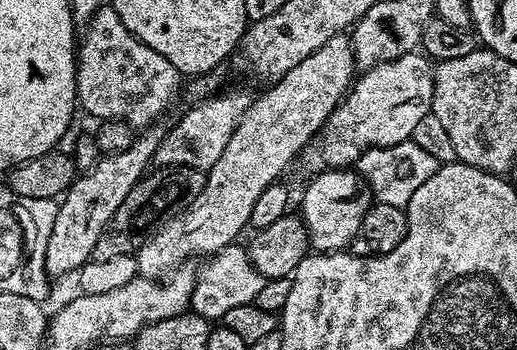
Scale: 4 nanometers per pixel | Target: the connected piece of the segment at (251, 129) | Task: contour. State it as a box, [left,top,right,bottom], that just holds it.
[137,32,355,280]

